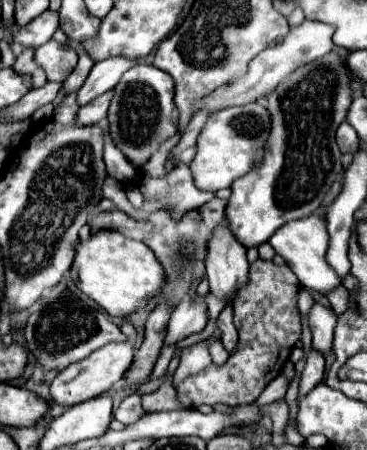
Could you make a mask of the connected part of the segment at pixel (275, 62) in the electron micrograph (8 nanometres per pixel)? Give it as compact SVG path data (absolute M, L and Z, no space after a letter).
M304 19L300 25L290 27L288 35L284 37L282 43L264 49L258 57L254 57L246 69L246 73L242 77L238 77L238 81L232 81L230 85L222 85L222 89L218 89L218 93L212 93L210 97L204 97L202 101L198 101L198 105L194 105L194 111L202 111L202 109L210 109L210 111L218 111L224 107L236 107L236 105L246 105L246 103L254 103L260 97L268 95L284 77L288 77L296 67L310 63L326 53L330 53L334 49L332 43L332 27L320 21L310 21Z

